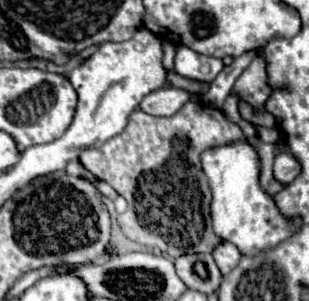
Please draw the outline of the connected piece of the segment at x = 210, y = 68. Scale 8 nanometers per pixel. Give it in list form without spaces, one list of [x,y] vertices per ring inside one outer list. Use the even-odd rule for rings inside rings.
[[[185,45],[177,47],[175,55],[175,71],[187,79],[211,83],[219,71],[223,69],[223,61],[209,55],[193,53],[191,49],[185,49]]]

